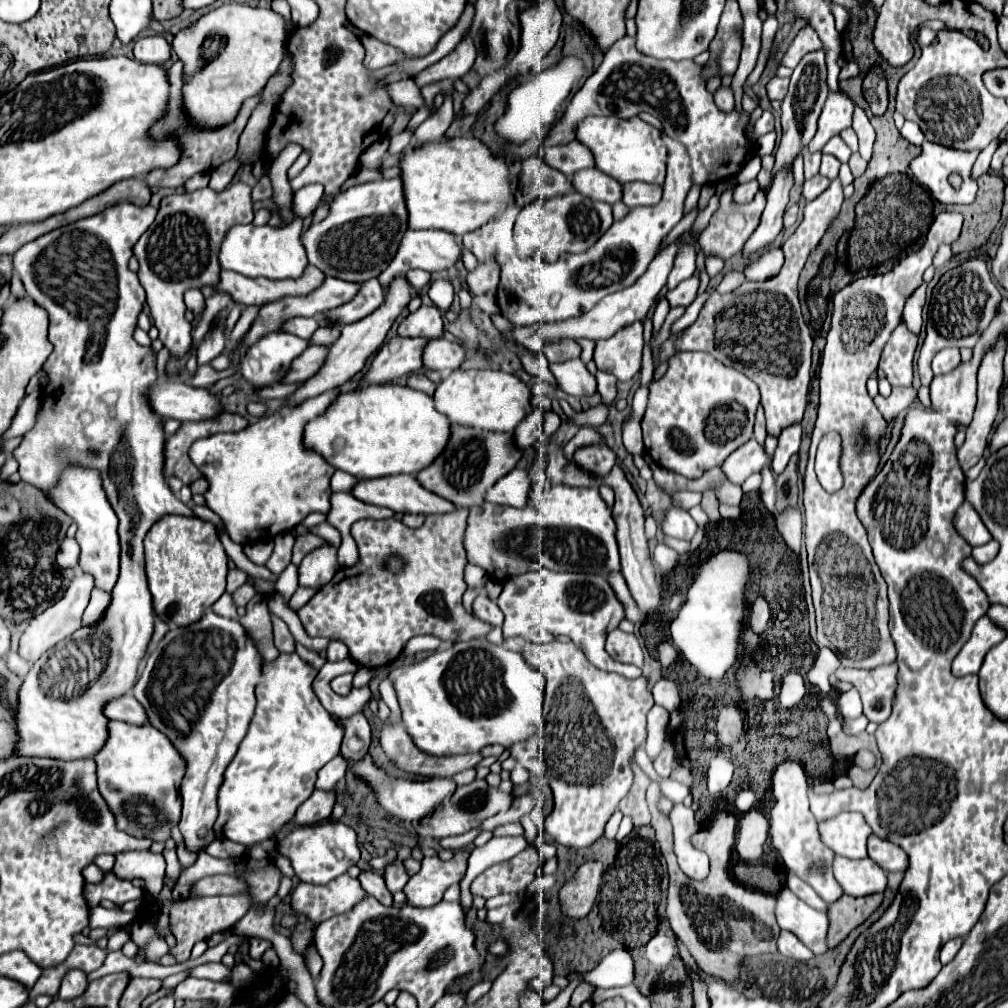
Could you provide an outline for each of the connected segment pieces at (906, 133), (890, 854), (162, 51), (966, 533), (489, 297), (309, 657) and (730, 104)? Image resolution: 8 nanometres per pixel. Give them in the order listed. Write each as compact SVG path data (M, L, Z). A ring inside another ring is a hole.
M906 120L900 132L902 132L902 136L904 136L908 142L912 142L912 144L918 144L918 146L920 146L920 144L924 142L924 134L922 134L920 126L918 126L916 122L912 122L912 120Z
M874 834L868 838L868 856L886 872L904 872L908 868L908 856L904 850Z
M146 36L136 40L134 58L144 64L164 64L170 58L170 44L164 36Z
M962 504L962 506L956 510L954 528L956 528L956 532L958 532L970 546L986 544L986 542L992 538L990 532L982 526L980 516L976 514L976 510L974 510L972 506L968 506L968 504Z
M487 292L481 296L474 296L473 303L475 303L487 315L498 314L502 315L502 311L496 302L495 293Z
M298 644L296 646L296 654L306 662L306 664L310 664L310 666L314 666L316 670L324 664L324 662L327 662L327 660L324 660L324 658L320 658L316 652L312 652L312 650L306 650L302 644Z
M720 86L714 92L714 100L720 110L732 110L734 108L734 90L730 86Z

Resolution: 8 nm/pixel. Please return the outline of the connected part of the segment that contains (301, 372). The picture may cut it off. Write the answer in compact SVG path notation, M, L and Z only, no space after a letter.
M310 346L308 350L304 350L304 354L300 354L300 358L296 358L296 362L292 362L290 370L280 382L282 384L304 382L304 378L310 378L312 374L318 372L326 354L328 354L328 346Z

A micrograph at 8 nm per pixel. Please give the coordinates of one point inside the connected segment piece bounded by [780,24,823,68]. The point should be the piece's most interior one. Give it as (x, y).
(807, 40)

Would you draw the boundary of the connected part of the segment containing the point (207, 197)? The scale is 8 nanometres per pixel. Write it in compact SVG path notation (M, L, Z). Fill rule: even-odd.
M238 182L222 192L200 188L194 192L164 196L156 220L134 246L134 256L140 262L138 278L146 290L152 324L158 330L164 330L158 338L170 352L170 358L184 358L192 344L192 324L184 316L184 290L214 286L220 282L222 268L218 264L218 252L224 234L236 224L252 222L250 190L250 186Z

